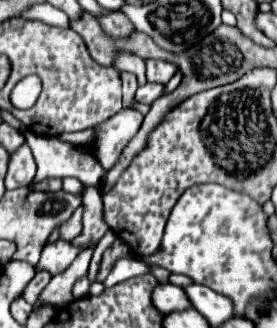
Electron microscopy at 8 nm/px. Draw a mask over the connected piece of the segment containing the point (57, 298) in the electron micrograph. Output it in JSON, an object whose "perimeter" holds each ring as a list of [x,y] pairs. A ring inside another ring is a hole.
{"perimeter":[[[84,250],[80,254],[80,258],[76,258],[76,262],[72,262],[72,266],[68,270],[64,270],[62,274],[58,274],[50,280],[50,284],[42,290],[42,294],[38,296],[34,306],[52,306],[54,304],[54,306],[62,308],[62,306],[70,304],[74,300],[72,286],[80,276],[84,276],[88,272],[90,258],[92,258],[92,250]]]}

